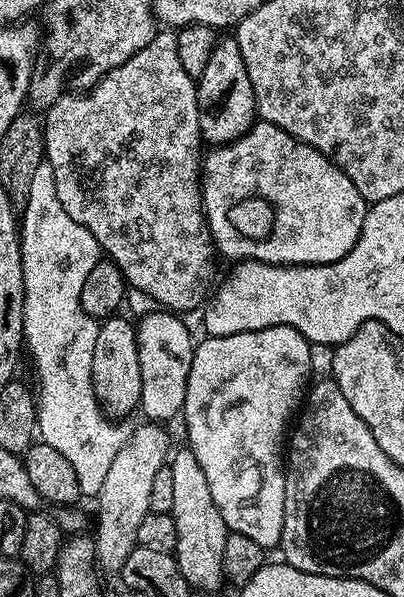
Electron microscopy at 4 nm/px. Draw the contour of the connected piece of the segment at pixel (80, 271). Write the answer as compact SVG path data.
M45 159L41 161L38 171L34 171L34 179L30 182L30 195L26 203L22 206L22 224L20 225L20 250L22 251L22 279L24 280L24 340L26 342L27 352L32 352L32 361L36 364L36 377L40 380L40 393L38 389L38 437L43 444L54 447L54 451L60 454L70 462L70 467L74 467L74 475L78 475L78 487L85 498L95 498L102 491L102 483L106 480L106 474L110 471L110 463L114 463L114 455L122 451L129 437L129 430L123 429L123 424L113 423L106 416L100 407L100 400L96 398L94 383L92 382L92 368L94 367L94 342L98 340L98 331L100 330L100 321L95 317L86 315L82 311L82 283L86 283L86 275L94 271L94 267L102 260L102 250L100 245L90 235L90 231L82 223L74 223L70 215L66 215L66 207L62 207L62 202L58 200L58 191L54 187L54 167Z

